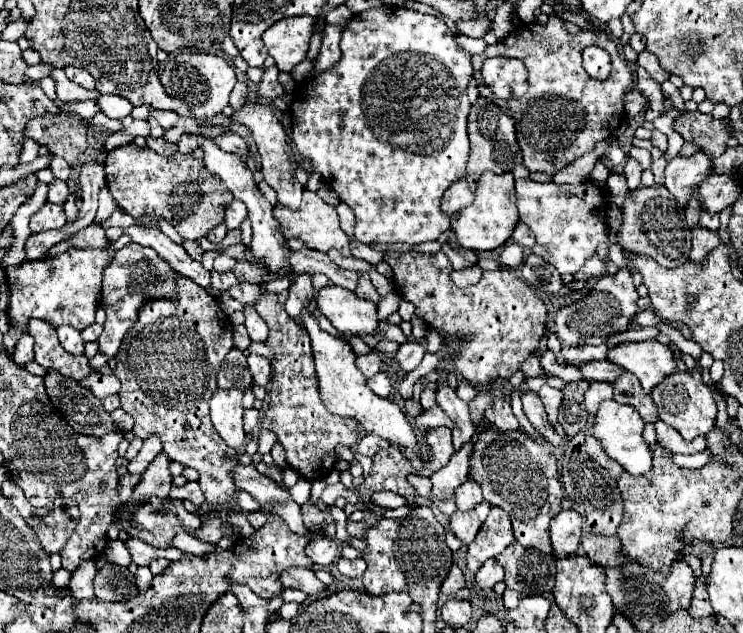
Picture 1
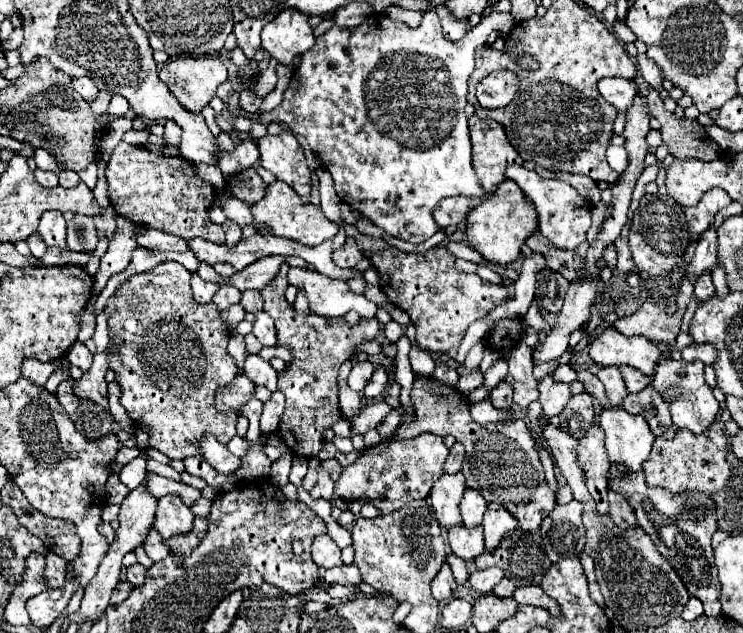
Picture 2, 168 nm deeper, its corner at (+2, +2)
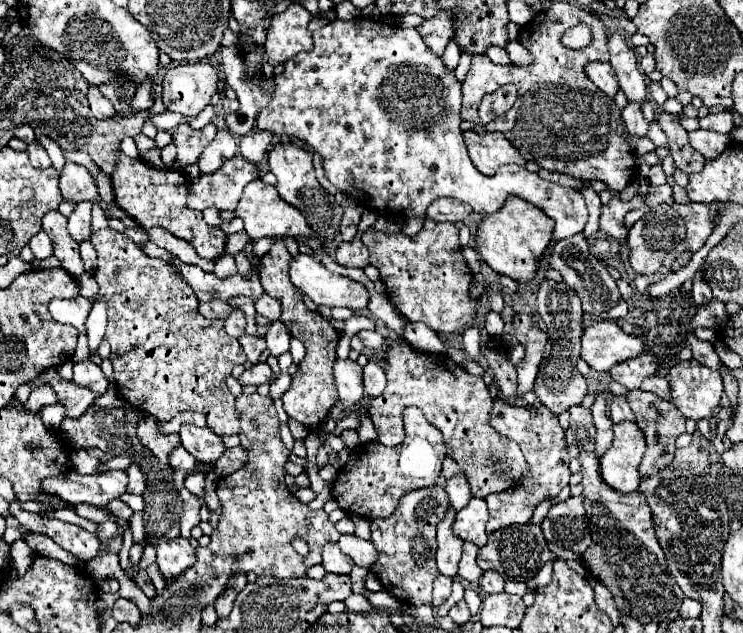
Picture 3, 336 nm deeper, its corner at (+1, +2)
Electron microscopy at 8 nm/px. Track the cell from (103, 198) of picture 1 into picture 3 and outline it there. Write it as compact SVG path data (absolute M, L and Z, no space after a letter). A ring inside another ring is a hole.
M104 228L90 238L98 252L98 268L94 278L100 286L92 302L108 304L108 330L106 340L112 348L110 362L122 398L140 412L148 412L158 420L170 420L180 412L192 410L202 412L208 418L208 428L220 436L238 434L240 418L234 412L234 396L226 388L226 376L232 374L234 366L246 362L246 354L238 340L232 340L224 332L222 320L208 320L198 312L198 300L192 288L168 268L164 260L146 256L132 238L122 232Z

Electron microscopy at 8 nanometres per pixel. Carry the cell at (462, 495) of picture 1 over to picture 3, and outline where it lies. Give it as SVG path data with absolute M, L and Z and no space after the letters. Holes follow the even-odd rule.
M472 498L470 504L456 514L456 522L452 524L452 532L460 540L472 542L478 548L482 548L488 542L486 522L488 522L488 508L486 508L484 498Z

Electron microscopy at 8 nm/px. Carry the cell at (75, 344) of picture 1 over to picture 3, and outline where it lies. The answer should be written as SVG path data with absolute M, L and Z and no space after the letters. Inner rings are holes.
M82 360L78 364L74 364L74 378L72 378L78 386L90 388L94 394L104 394L108 390L108 380L102 374L100 366L96 366L92 360Z

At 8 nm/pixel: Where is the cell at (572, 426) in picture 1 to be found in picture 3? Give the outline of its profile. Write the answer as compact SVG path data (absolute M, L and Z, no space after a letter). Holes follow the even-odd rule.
M582 406L570 408L570 426L566 430L566 440L570 446L578 446L580 450L594 452L596 428L592 424L590 410L586 410Z

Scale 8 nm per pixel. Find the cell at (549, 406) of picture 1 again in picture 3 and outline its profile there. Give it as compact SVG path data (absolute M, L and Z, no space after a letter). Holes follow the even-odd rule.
M554 280L542 282L536 304L538 304L538 314L546 322L546 334L550 340L542 354L542 364L538 370L534 392L552 414L560 414L580 404L588 392L584 376L576 370L576 362L580 358L580 336L582 336L582 314L584 312L582 312L580 298L576 296L576 292L572 292L568 284L554 282Z

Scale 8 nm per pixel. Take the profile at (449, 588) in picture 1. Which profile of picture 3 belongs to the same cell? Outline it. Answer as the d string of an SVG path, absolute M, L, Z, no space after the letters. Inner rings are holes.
M438 576L438 578L434 580L434 600L432 600L432 606L434 606L434 608L442 606L442 604L448 600L450 592L452 592L452 578L448 578L448 576Z

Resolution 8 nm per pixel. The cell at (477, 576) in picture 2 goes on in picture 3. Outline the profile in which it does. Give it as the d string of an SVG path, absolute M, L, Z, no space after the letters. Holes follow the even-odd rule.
M488 570L486 576L482 576L480 586L482 586L482 590L488 592L488 594L492 594L492 592L504 592L504 578L502 578L498 572Z

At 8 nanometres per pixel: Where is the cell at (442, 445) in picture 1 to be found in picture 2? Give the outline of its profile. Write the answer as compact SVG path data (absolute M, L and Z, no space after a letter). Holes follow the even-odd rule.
M419 434L409 440L387 440L371 446L357 458L351 466L343 468L339 480L335 482L335 494L345 500L369 498L381 514L395 512L413 500L423 500L431 484L443 474L443 462L449 454L441 436Z

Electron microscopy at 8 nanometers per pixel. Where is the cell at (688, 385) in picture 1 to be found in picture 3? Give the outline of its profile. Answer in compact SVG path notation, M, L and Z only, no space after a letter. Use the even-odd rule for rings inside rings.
M692 358L670 370L670 388L672 402L686 418L710 418L722 396L722 376Z

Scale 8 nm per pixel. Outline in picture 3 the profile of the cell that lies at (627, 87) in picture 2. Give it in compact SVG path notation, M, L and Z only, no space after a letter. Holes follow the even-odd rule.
M588 62L584 66L584 74L608 96L614 96L618 92L618 78L610 62Z

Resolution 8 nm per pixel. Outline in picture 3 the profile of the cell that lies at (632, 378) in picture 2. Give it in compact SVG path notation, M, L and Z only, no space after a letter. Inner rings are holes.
M654 376L654 378L644 380L640 388L642 388L642 390L648 390L648 392L658 394L658 396L660 396L660 398L664 398L664 400L670 400L670 386L668 386L668 382L666 382L664 378L660 378L660 376Z

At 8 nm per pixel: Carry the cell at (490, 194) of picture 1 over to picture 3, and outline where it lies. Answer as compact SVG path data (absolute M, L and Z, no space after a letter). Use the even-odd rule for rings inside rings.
M512 196L512 200L508 200L508 204L504 204L500 212L486 216L482 220L482 224L478 226L476 244L482 260L496 274L504 274L524 284L536 278L538 262L542 260L546 248L552 242L552 232L554 232L552 220L548 220L538 208L532 208L532 204L528 204L526 200Z

